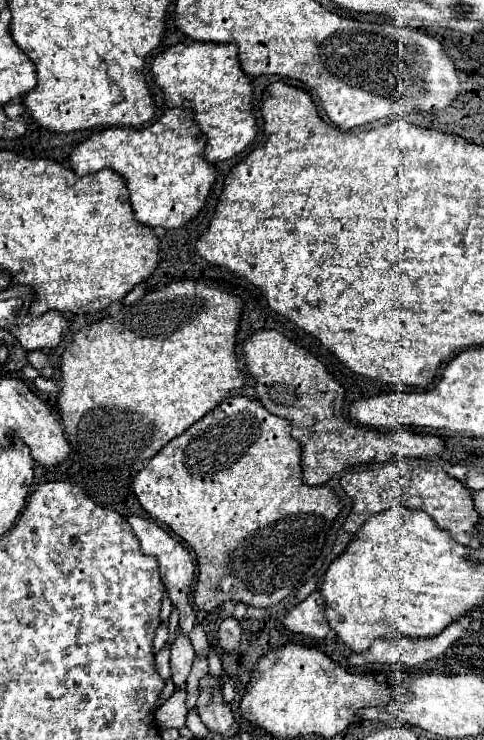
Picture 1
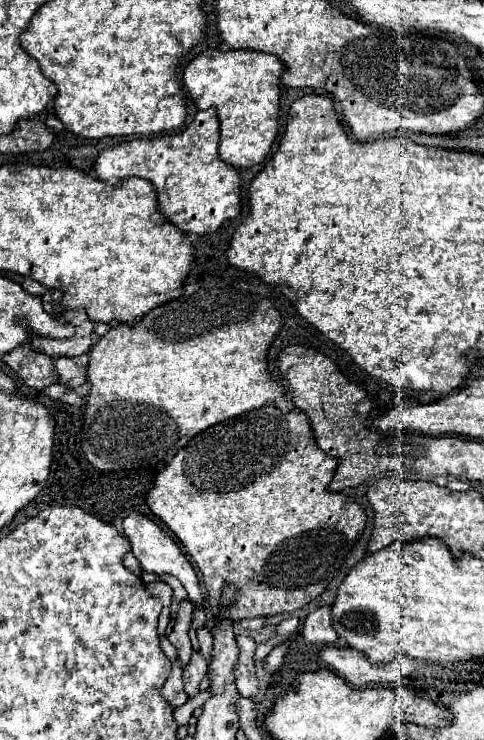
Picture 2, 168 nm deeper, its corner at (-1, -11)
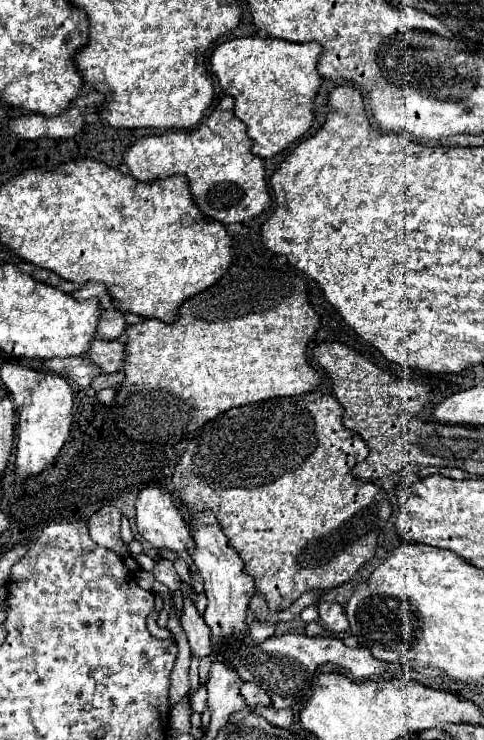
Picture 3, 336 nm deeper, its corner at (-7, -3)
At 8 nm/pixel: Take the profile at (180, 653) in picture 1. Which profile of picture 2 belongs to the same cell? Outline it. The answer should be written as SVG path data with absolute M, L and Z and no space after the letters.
M183 601L179 607L179 613L177 613L177 619L173 623L169 623L169 627L167 627L167 639L177 647L183 669L187 667L187 663L193 655L193 647L189 643L191 619L193 619L193 605L189 601Z

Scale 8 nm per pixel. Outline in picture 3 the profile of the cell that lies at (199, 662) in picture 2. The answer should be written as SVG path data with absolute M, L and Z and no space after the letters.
M181 585L181 593L183 593L183 615L181 615L181 625L187 633L189 645L191 645L191 653L197 655L199 659L207 657L211 653L211 635L209 635L209 625L205 623L203 615L197 611L193 599L191 599L191 589L189 585Z

